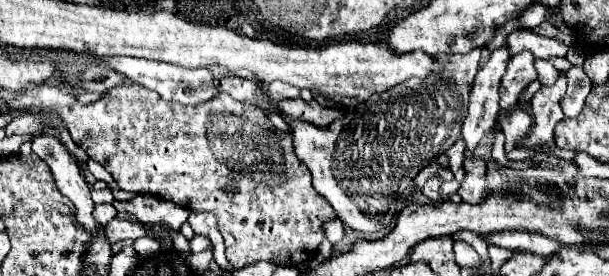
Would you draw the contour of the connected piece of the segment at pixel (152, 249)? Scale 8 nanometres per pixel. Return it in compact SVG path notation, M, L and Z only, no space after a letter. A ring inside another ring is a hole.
M151 237L137 239L133 247L135 247L135 251L137 251L141 257L153 257L153 255L157 255L157 253L161 251L161 245L159 245L155 239L151 239Z

